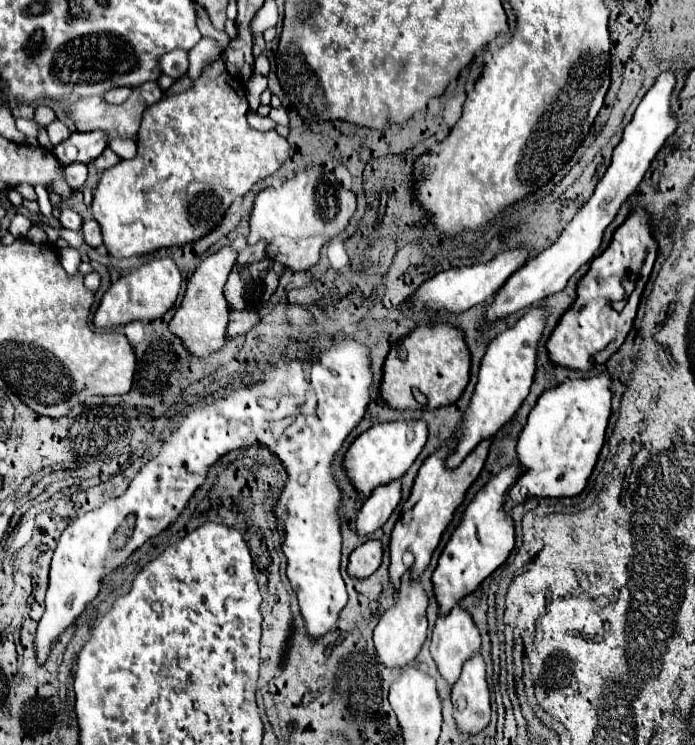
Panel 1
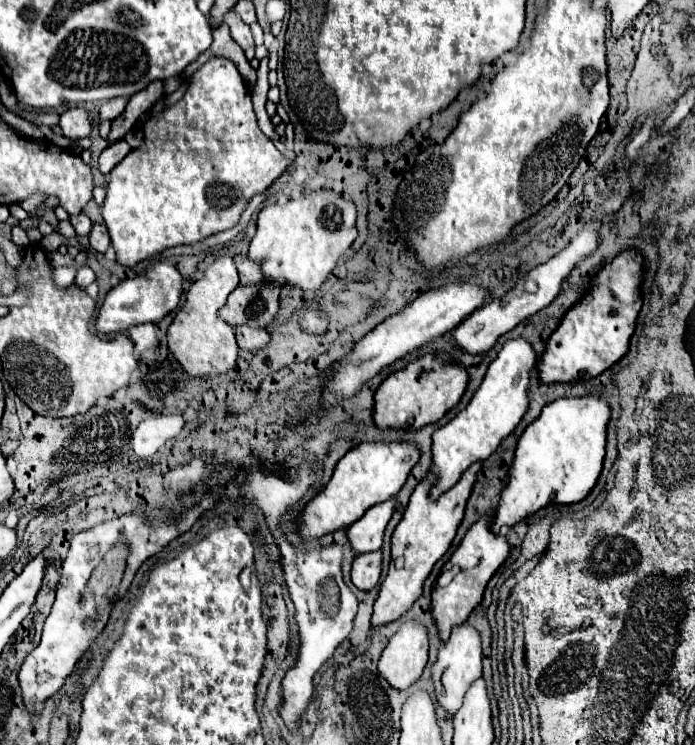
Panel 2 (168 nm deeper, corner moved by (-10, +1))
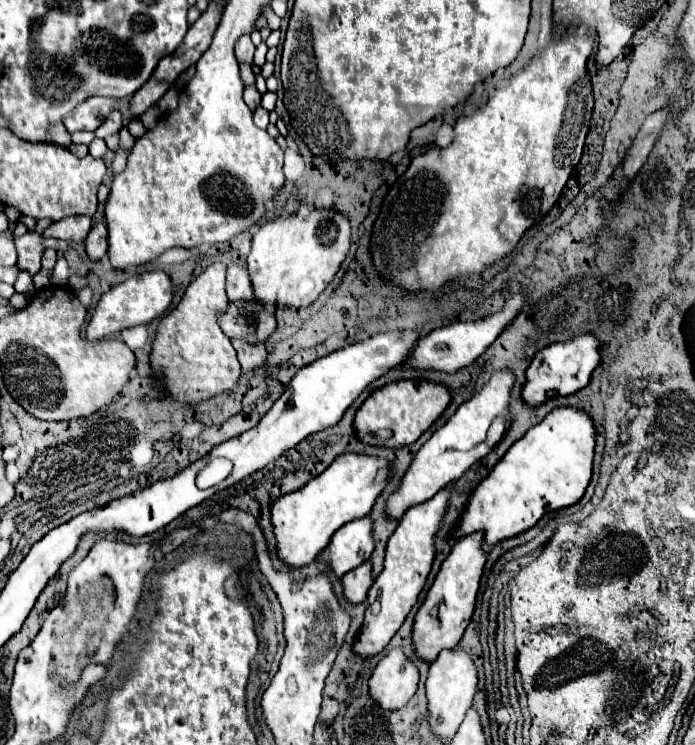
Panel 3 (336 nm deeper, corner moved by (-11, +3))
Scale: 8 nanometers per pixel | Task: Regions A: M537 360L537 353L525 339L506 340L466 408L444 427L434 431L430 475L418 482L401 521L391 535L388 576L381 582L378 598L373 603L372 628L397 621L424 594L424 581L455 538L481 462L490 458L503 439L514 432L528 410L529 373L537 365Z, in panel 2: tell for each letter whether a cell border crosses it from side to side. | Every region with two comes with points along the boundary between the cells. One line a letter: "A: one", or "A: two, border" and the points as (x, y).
A: two, border (480, 462), (474, 462), (437, 499), (430, 499), (427, 496), (432, 483), (430, 475)

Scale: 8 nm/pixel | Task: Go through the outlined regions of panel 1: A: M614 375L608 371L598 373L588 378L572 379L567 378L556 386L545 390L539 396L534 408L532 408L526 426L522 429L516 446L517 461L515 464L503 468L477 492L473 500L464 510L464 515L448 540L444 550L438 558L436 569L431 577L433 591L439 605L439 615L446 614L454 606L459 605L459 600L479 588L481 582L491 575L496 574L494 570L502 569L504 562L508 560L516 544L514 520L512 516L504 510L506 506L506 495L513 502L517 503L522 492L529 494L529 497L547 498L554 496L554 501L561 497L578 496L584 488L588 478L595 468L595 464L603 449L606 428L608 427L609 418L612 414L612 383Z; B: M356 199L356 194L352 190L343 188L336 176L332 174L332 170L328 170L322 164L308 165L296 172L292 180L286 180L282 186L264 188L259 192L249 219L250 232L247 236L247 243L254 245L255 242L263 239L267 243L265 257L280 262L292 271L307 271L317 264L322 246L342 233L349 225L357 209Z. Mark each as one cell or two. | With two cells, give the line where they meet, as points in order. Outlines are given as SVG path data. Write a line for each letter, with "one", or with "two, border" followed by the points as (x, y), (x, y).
A: two, border (517, 461), (524, 470), (514, 480), (508, 493)
B: one

